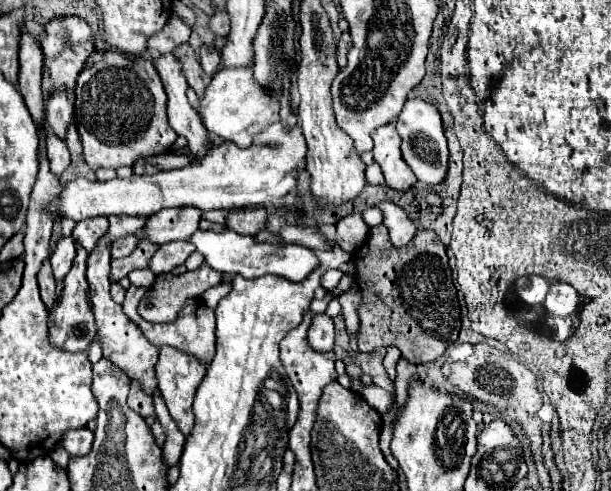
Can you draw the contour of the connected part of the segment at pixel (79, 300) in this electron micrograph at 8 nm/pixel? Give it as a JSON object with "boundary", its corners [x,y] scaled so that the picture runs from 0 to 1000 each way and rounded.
{"boundary":[[[123,493],[126,501],[126,521],[123,521],[123,534],[113,550],[113,558],[106,562],[103,578],[103,595],[100,595],[100,607],[90,615],[87,631],[80,631],[80,697],[83,705],[90,709],[100,709],[106,717],[136,717],[136,713],[146,713],[149,697],[155,692],[159,684],[159,668],[155,668],[155,652],[152,652],[152,635],[139,611],[139,599],[146,591],[142,582],[142,566],[139,566],[139,534],[142,534],[142,509]]]}

